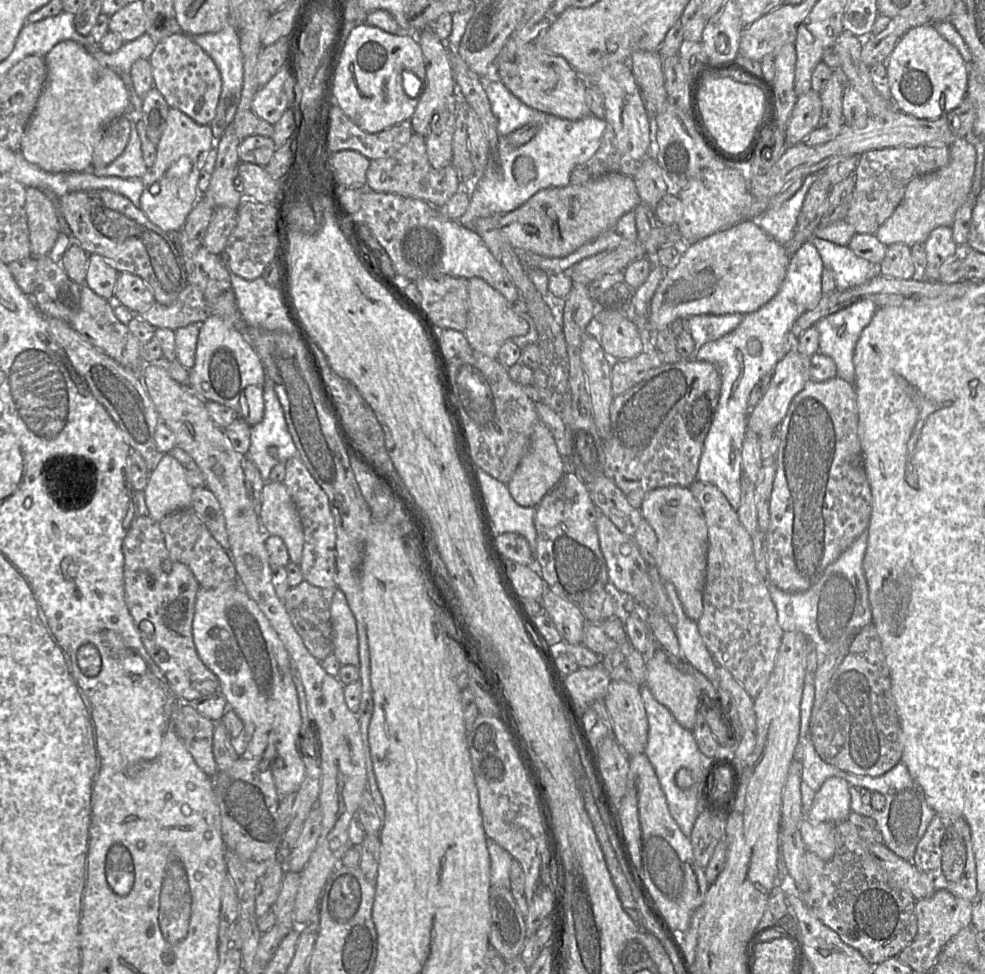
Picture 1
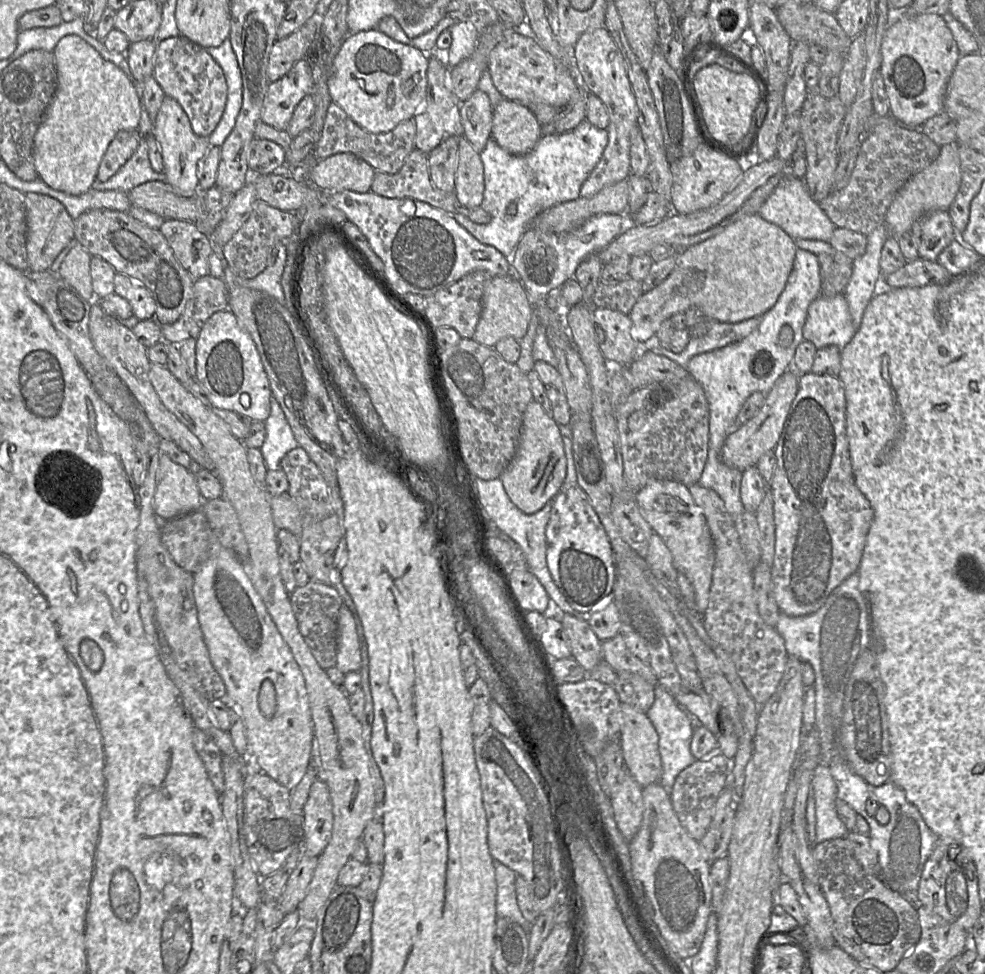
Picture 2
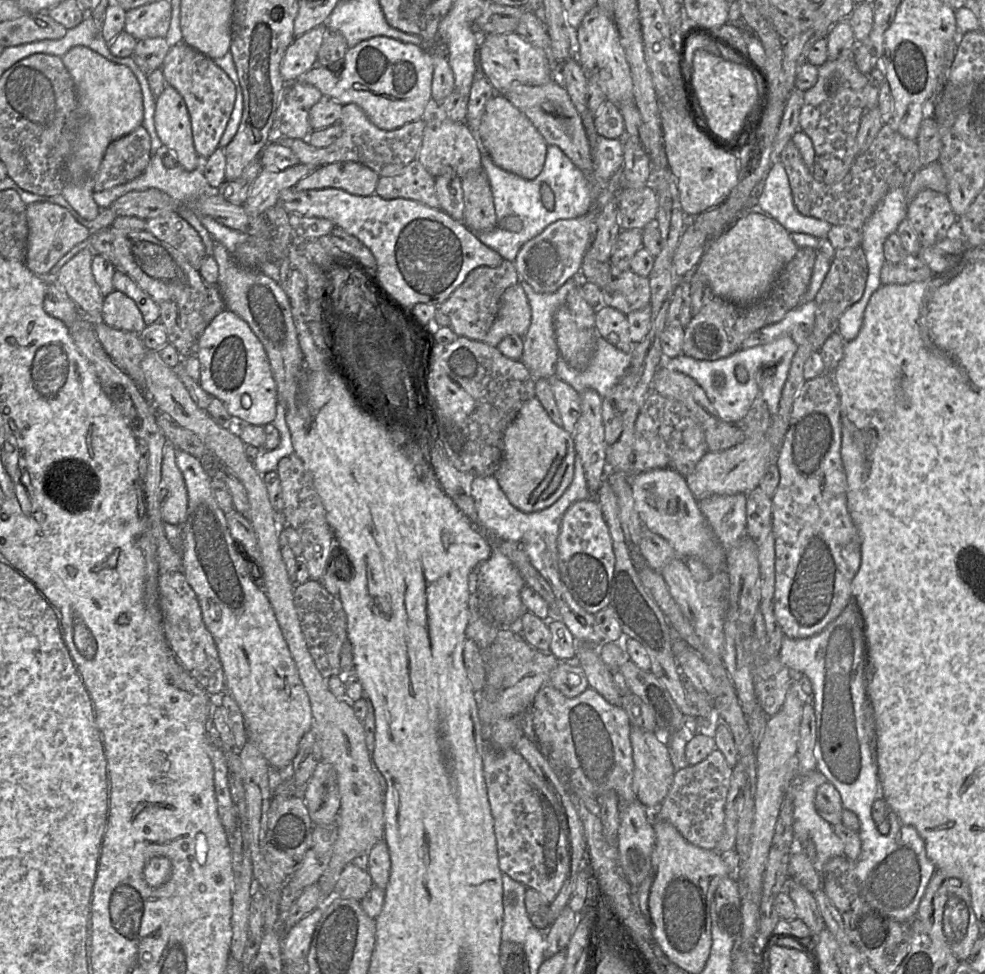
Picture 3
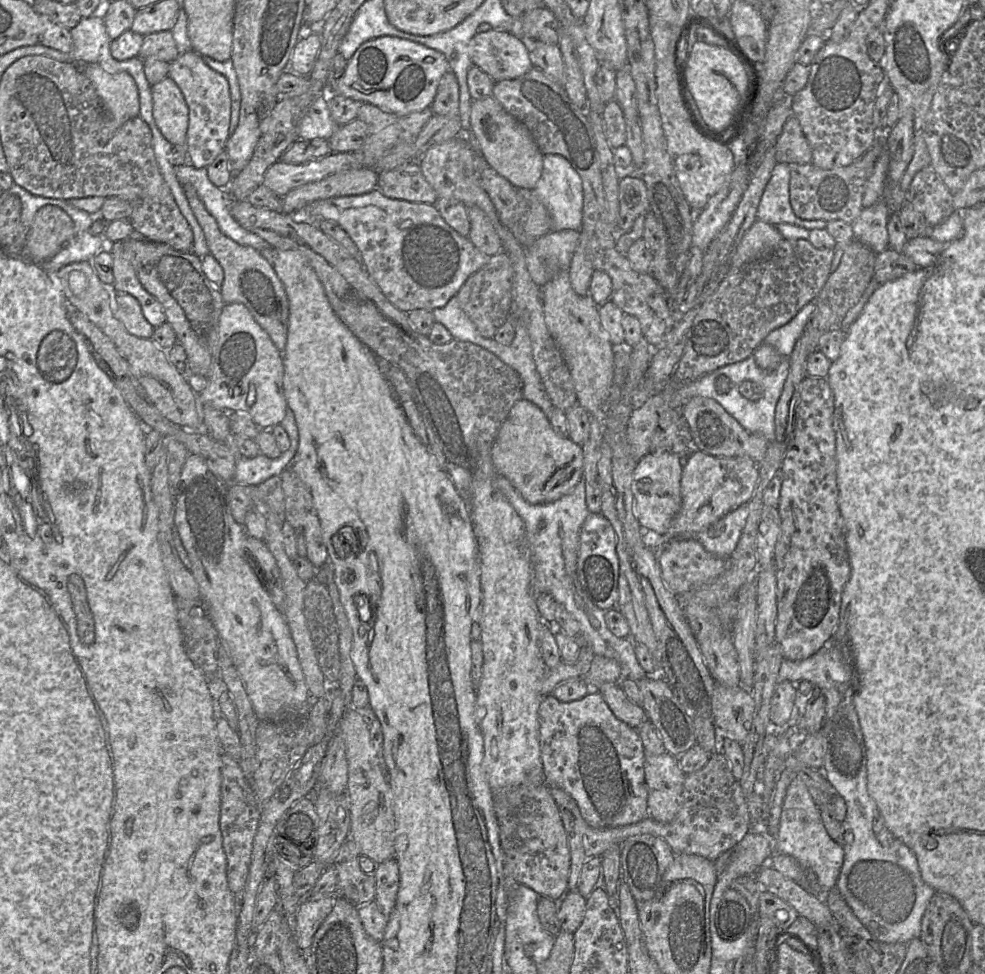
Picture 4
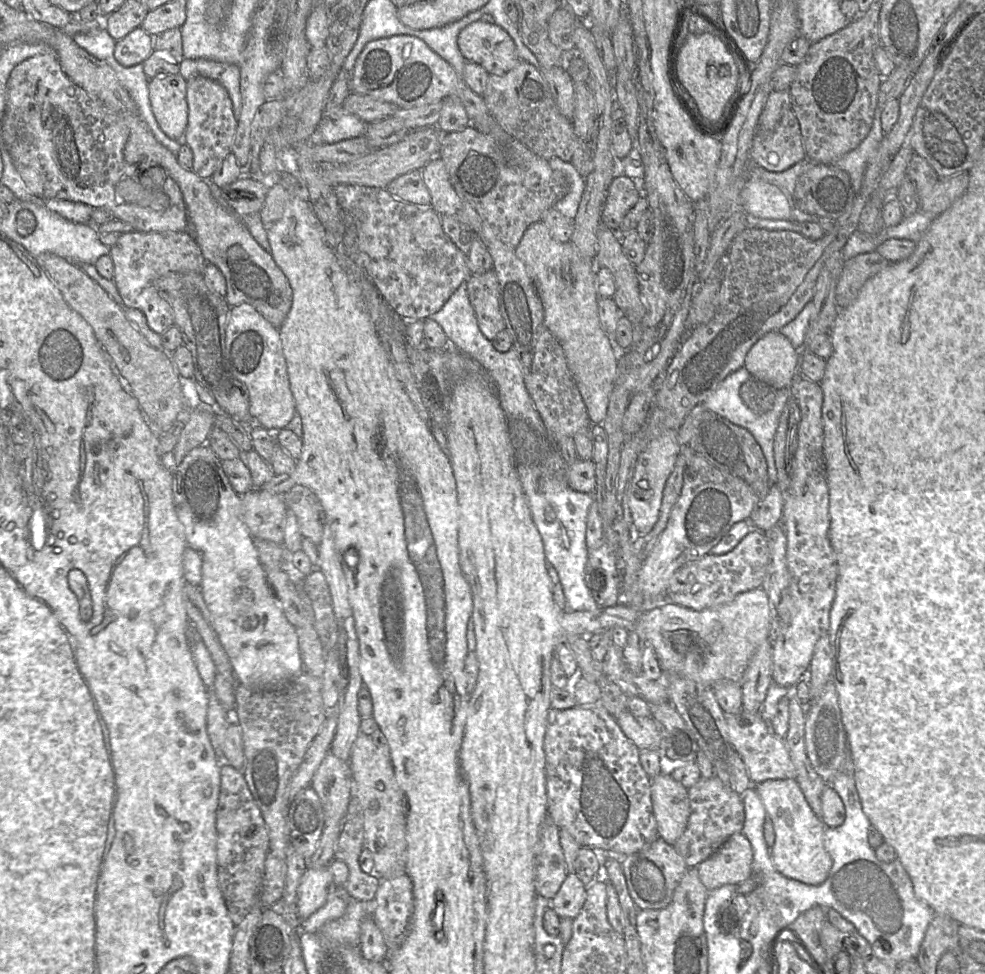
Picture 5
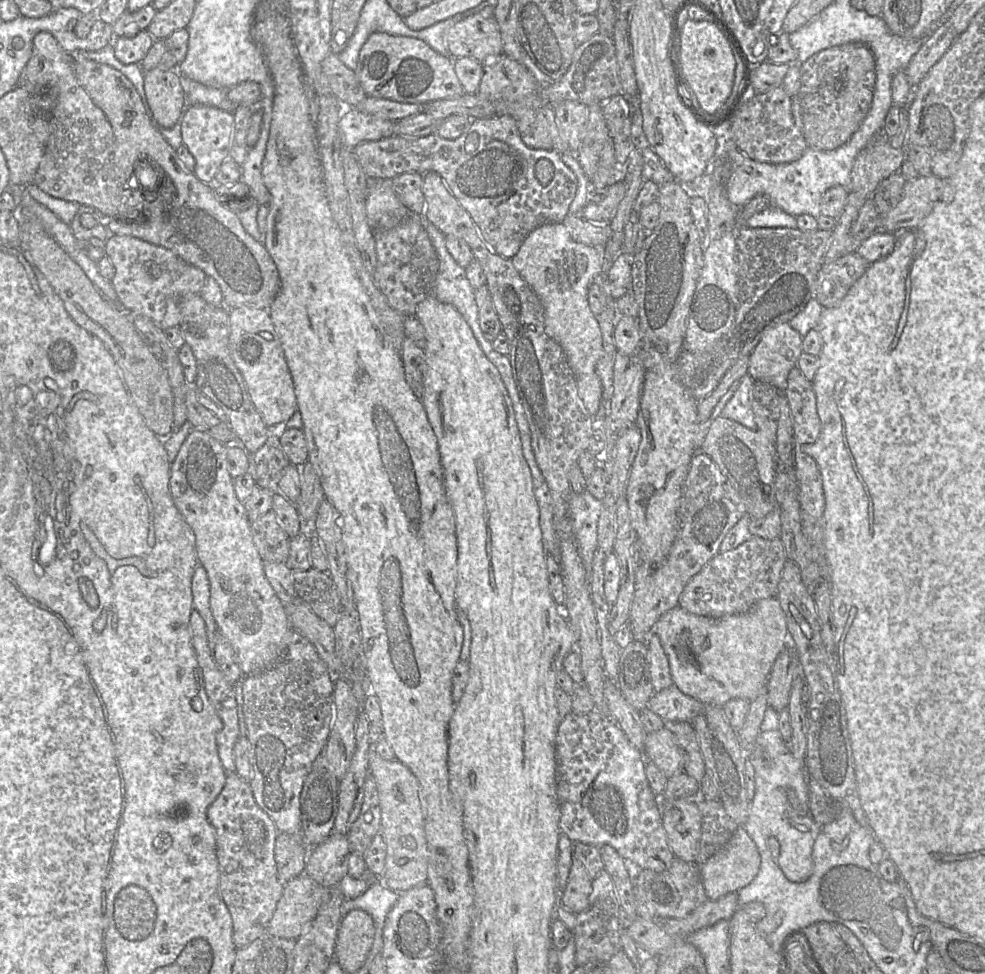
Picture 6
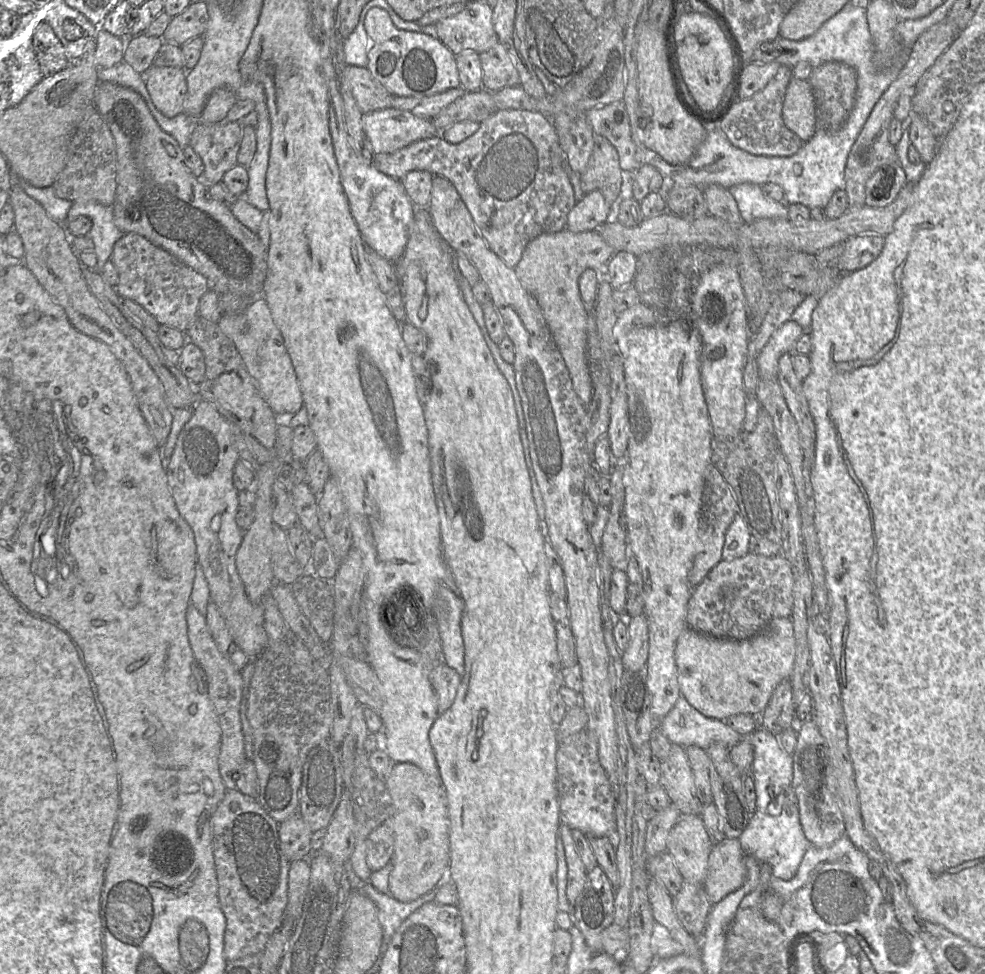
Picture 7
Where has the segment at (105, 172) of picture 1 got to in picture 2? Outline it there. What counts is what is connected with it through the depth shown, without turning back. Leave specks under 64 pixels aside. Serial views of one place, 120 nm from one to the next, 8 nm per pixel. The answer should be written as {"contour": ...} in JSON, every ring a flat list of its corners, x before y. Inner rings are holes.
{"contour":[[141,136,138,148,131,158,109,180,100,182,96,179,91,189,128,193,133,188,149,181,166,183,166,175,153,170,148,156,148,145,145,138]]}

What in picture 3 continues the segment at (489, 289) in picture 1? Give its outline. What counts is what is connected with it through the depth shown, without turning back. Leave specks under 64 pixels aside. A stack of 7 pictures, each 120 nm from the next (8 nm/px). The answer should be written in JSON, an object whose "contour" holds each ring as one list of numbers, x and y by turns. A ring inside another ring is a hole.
{"contour":[[521,283,505,290,497,317,484,342,497,347,501,340,513,334,524,336,531,324,531,308]]}

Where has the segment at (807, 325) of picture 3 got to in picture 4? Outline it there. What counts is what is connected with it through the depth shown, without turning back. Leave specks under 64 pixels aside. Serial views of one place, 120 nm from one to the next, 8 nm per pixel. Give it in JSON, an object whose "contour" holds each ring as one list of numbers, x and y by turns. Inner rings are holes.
{"contour":[[813,302,803,306,788,323,770,332,763,342,774,347,783,357,790,357,805,330,814,307]]}

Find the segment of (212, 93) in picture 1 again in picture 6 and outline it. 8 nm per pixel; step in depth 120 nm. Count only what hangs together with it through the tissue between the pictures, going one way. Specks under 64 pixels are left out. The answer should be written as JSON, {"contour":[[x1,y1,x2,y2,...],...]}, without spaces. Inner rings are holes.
{"contour":[[197,104,186,108,182,115,183,144,194,157,194,175,205,184,213,184,221,165,230,158,235,131,234,114,216,107]]}

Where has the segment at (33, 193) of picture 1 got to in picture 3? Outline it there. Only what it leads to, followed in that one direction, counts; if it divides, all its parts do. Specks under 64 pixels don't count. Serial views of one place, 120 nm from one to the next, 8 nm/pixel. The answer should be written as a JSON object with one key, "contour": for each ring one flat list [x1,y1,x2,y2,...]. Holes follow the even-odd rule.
{"contour":[[34,202,26,209,28,224,28,245,25,263,36,275,50,278,54,265,73,247,91,236,91,231,79,223,70,211,51,202]]}

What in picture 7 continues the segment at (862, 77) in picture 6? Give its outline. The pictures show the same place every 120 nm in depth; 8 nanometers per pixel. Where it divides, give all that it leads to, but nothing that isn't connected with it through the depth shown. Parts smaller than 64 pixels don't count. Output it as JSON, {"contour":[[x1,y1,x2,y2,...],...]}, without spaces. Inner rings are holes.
{"contour":[[830,61,814,67,808,79,815,101,816,123,818,130,836,133,846,123,855,103,857,76,849,65]]}

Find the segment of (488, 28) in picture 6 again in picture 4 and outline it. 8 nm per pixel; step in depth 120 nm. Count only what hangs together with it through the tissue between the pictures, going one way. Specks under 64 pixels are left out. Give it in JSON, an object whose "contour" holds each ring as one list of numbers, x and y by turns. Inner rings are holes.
{"contour":[[496,29,476,33,470,41,470,59,494,82,521,77,534,67,523,41]]}

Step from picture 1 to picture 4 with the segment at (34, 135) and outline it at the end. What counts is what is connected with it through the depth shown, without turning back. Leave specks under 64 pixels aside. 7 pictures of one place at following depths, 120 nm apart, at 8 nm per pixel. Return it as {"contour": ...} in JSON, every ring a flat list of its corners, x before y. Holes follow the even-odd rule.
{"contour":[[95,63,80,66,95,86,103,105,105,118,100,130,100,145,106,145,123,124,139,116,138,88,127,72,108,73]]}

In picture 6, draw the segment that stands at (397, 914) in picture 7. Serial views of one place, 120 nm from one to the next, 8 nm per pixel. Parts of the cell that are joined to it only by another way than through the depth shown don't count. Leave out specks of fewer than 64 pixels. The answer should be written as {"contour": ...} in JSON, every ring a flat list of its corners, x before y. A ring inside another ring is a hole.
{"contour":[[379,877,378,882,368,886,359,897,345,899,340,907,341,917,354,909,367,912,373,919,375,929,383,929,387,914,398,900,399,893,388,889]]}

